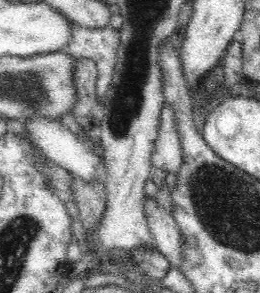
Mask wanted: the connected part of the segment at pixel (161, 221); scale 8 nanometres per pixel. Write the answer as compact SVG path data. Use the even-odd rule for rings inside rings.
M145 196L144 205L147 224L155 246L168 259L170 267L177 267L181 271L184 240L173 214L166 211L155 197Z

